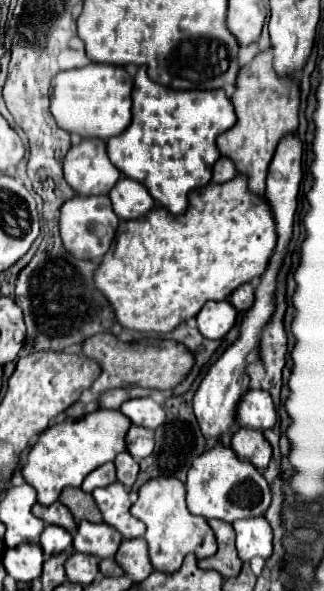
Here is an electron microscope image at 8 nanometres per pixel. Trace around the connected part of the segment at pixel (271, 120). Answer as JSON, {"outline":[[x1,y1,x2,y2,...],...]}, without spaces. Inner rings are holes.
{"outline":[[272,50,256,54,254,60,238,72,236,92,232,96,238,122,230,130,220,134,216,138,216,144,220,154,234,162,238,174,248,178,248,190,256,196,264,196,268,164,272,162,278,142,298,130,298,94,300,90,296,80,280,82,280,78,276,76,272,68]]}

